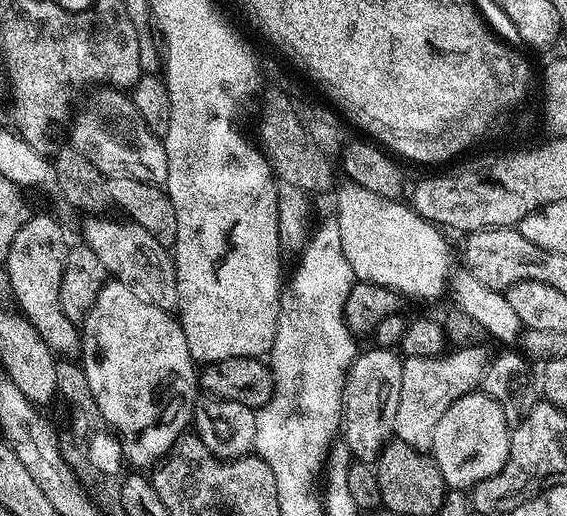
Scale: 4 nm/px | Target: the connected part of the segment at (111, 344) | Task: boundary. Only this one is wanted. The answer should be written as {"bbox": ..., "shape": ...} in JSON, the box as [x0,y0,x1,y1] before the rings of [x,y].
{"bbox":[79,279,198,470],"shape":[[[109,279],[82,325],[82,339],[80,341],[79,355],[84,356],[82,367],[86,374],[86,382],[90,382],[90,394],[94,394],[94,402],[98,402],[98,410],[102,418],[108,423],[109,428],[116,433],[120,447],[124,450],[125,461],[129,465],[137,464],[137,469],[144,470],[147,464],[156,466],[161,463],[172,452],[182,436],[189,431],[194,420],[194,413],[198,403],[198,368],[194,363],[190,350],[186,346],[186,334],[182,334],[182,326],[179,319],[169,309],[150,306],[150,302],[142,302],[138,294],[133,294],[125,284],[117,280]]]}

